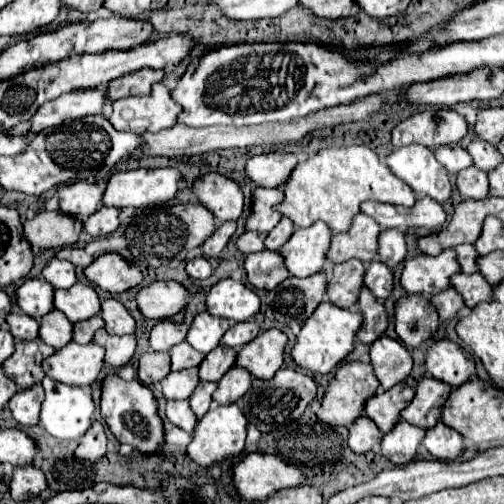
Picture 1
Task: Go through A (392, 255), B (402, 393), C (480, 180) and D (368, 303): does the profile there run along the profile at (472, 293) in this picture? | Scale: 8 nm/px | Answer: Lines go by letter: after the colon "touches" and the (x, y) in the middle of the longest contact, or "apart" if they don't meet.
A: apart
B: apart
C: apart
D: apart

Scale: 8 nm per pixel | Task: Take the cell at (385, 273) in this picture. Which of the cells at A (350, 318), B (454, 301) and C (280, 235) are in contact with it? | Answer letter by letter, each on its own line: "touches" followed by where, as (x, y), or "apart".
A: apart
B: apart
C: apart

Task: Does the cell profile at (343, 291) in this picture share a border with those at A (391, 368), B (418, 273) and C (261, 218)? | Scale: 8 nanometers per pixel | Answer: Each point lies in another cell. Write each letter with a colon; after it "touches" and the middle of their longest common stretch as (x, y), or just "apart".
A: apart
B: apart
C: apart

